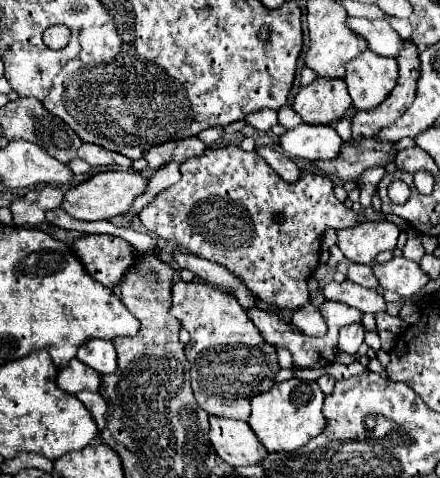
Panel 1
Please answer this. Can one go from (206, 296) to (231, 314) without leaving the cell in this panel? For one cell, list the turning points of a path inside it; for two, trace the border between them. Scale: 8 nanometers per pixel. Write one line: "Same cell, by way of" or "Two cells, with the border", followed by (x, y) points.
Same cell, by way of (211, 306), (232, 311)

